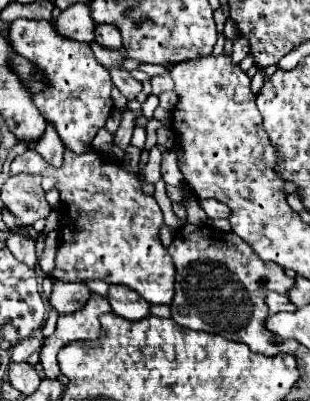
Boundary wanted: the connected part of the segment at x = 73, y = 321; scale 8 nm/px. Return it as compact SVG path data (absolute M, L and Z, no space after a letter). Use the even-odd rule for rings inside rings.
M92 292L88 302L82 308L78 308L76 312L72 312L68 316L58 318L56 332L44 340L44 346L40 350L40 364L48 378L58 378L58 374L60 374L56 354L62 346L66 346L74 340L98 340L98 336L100 336L98 318L104 312L110 312L108 298Z

